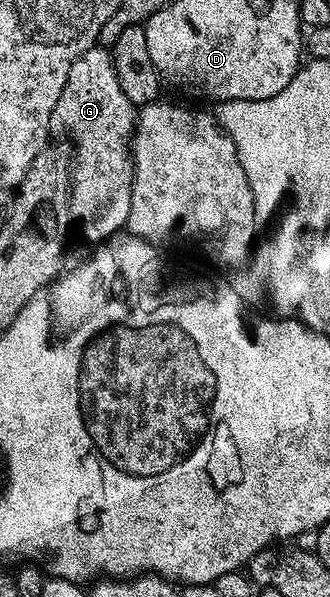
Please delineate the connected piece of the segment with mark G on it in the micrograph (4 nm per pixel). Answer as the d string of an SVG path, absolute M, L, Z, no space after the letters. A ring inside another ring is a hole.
M96 46L81 54L81 58L77 58L69 70L69 78L65 78L61 98L57 98L57 106L51 115L51 130L55 134L64 132L69 139L75 140L69 203L74 223L79 223L87 240L102 242L126 229L129 206L133 202L135 161L131 159L131 141L135 135L136 119L136 105L125 98L125 90L121 90L121 82L117 82L110 51L106 47Z

